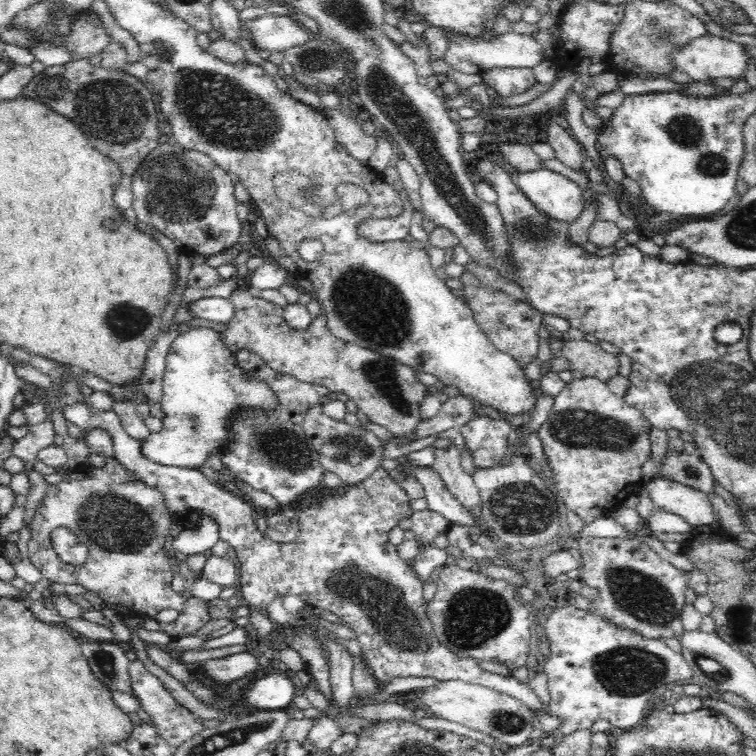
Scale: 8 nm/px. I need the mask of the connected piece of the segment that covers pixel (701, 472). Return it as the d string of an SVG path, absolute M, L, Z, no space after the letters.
M669 450L663 458L657 476L682 483L685 486L716 494L715 479L712 469L696 454L678 453Z

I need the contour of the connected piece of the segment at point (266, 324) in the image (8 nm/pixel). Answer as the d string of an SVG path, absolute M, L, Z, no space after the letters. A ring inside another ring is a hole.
M244 284L234 290L229 299L234 303L236 312L234 312L232 320L226 322L226 329L218 332L221 334L222 342L227 347L234 352L250 349L258 357L262 357L273 371L294 375L302 382L326 387L331 390L332 396L337 392L344 392L350 400L357 404L359 410L362 410L371 422L384 426L394 437L410 437L414 434L414 428L418 426L418 422L422 421L419 402L425 397L426 393L431 391L430 388L418 380L417 371L414 368L406 366L385 354L336 338L326 326L324 313L312 320L308 330L292 330L285 323L282 306L250 295Z

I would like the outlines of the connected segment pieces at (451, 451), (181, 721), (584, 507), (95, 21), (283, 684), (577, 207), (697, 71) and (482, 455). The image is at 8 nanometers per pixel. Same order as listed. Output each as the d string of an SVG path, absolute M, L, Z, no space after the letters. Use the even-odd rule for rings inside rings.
M450 441L450 446L435 449L435 461L431 468L441 476L446 489L454 498L477 518L475 532L479 536L488 533L492 537L492 530L489 530L489 526L484 524L484 518L482 518L479 489L473 482L473 476L462 469L460 451L452 441Z
M136 659L130 662L128 672L131 678L131 687L133 694L136 695L140 701L140 706L149 714L150 721L156 725L159 730L160 736L172 747L176 748L200 730L196 728L196 722L188 722L188 709L178 704L176 700L170 695L170 686L166 686L166 682L161 682L158 677L150 673L146 666ZM174 728L184 728L184 738L172 738L172 730Z
M582 377L567 382L562 392L554 397L554 406L546 422L537 430L545 460L551 467L558 495L569 511L574 511L585 525L598 516L609 515L622 505L644 483L642 465L649 460L651 442L650 421L638 409L630 406L624 397L610 391L609 386L594 377Z
M88 10L74 22L66 42L67 50L73 54L74 60L98 60L112 39L105 32L99 17Z
M268 674L258 678L246 692L246 702L259 710L291 710L295 686L282 674Z
M545 167L515 175L515 184L519 192L549 219L570 224L586 208L580 186Z
M706 35L674 52L674 64L694 81L714 82L718 78L745 79L749 56L742 44L718 36Z
M474 415L459 431L477 468L492 468L506 454L512 427L504 419Z

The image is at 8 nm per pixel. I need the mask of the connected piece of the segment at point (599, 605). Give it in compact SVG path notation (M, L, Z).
M640 534L635 538L577 538L582 555L578 577L598 591L589 610L618 627L638 631L645 638L682 639L685 631L681 614L686 606L684 592L689 574L663 560L639 537Z

